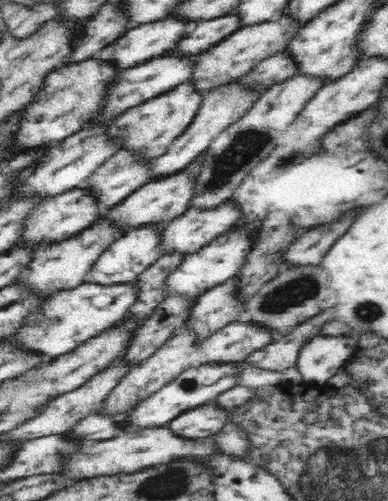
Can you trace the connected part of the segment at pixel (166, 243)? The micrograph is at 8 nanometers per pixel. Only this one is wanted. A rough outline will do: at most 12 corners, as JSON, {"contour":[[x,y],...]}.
{"contour":[[190,220],[125,231],[85,281],[134,283],[158,256],[188,254]]}

